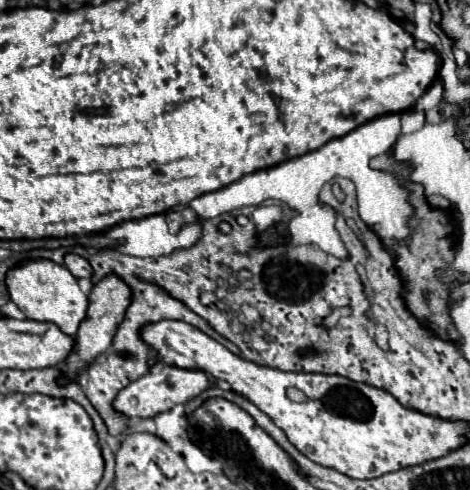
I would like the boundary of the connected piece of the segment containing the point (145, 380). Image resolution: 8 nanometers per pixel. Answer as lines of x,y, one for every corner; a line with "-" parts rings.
165,365
157,373
147,373
137,381
133,381
131,385
127,385
117,395
113,405
117,411
125,413
127,417
153,417
157,413
169,411
179,403
187,403
189,399
201,395
209,385
213,385
213,381
207,377
207,373
199,369
179,369
175,365

